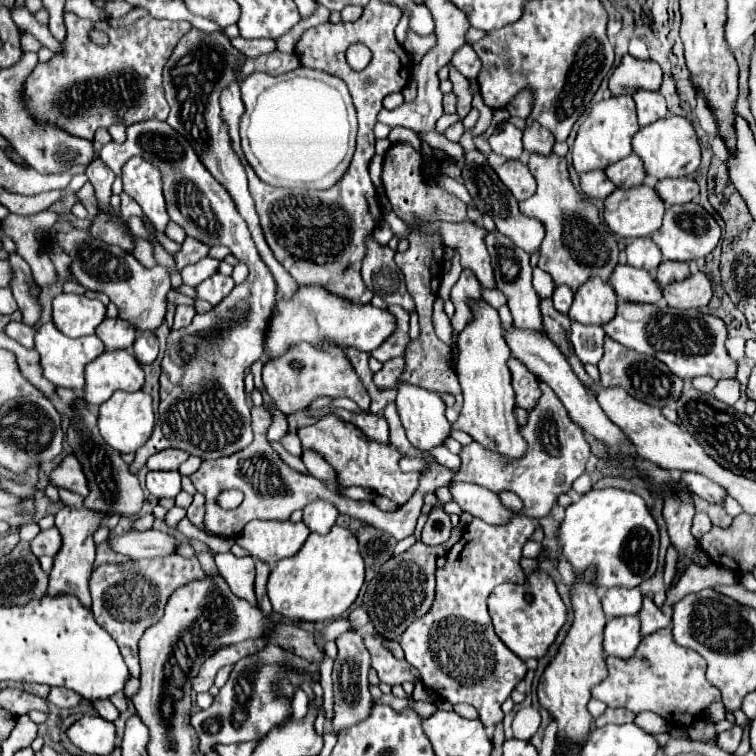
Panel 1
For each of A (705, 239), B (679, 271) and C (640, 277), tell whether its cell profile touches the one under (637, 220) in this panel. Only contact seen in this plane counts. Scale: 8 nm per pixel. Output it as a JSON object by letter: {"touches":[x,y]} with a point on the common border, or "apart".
{"A":{"touches":[661,222]},"B":"apart","C":"apart"}

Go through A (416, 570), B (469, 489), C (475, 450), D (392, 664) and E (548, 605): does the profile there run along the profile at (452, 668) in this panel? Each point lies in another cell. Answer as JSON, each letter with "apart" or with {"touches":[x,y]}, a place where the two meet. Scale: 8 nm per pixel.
{"A":{"touches":[428,609]},"B":{"touches":[492,523]},"C":{"touches":[526,515]},"D":{"touches":[413,667]},"E":{"touches":[491,618]}}

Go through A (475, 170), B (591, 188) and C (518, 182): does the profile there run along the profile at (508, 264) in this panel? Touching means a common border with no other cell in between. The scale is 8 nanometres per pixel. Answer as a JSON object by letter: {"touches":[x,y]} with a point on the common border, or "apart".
{"A":{"touches":[512,241]},"B":"apart","C":"apart"}

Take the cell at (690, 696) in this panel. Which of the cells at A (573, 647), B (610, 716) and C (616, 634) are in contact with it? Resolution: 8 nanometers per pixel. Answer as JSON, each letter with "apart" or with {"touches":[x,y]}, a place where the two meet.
{"A":{"touches":[602,679]},"B":{"touches":[623,707]},"C":{"touches":[628,657]}}

